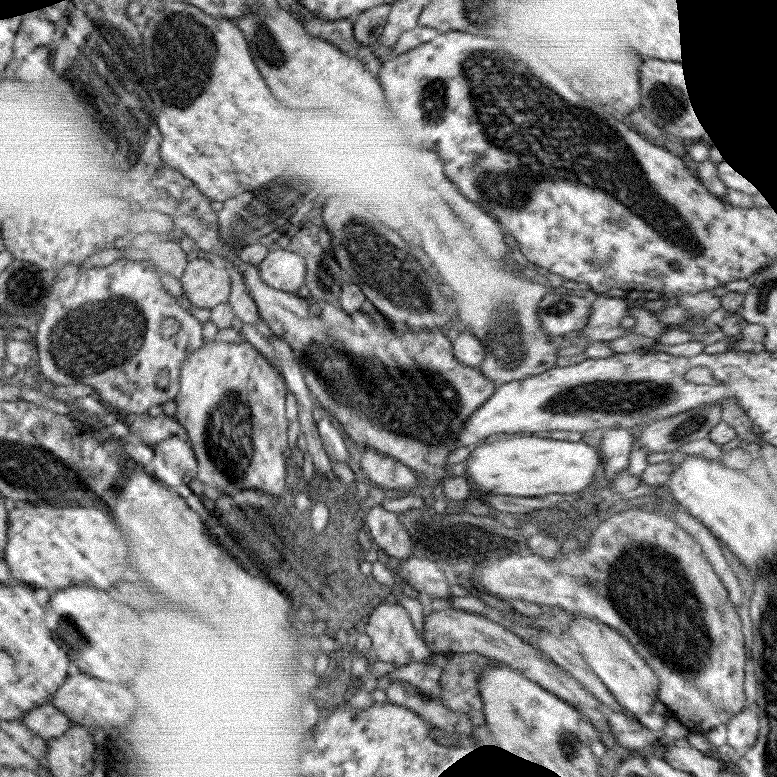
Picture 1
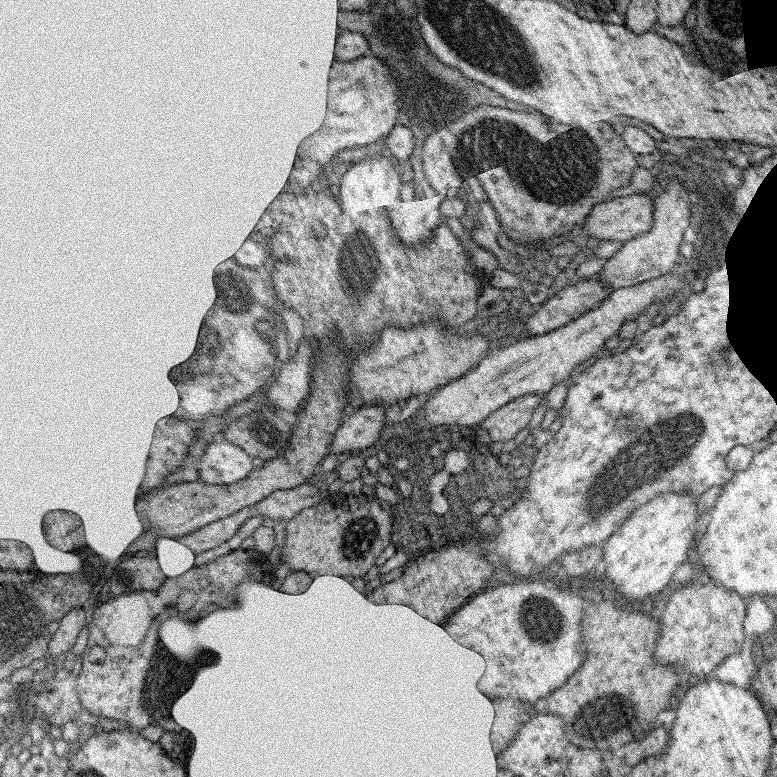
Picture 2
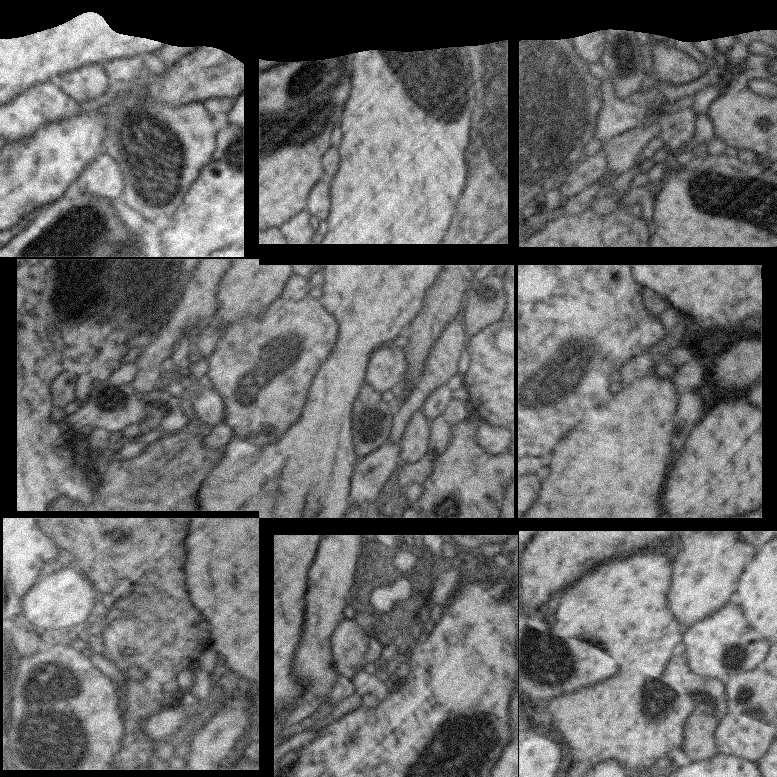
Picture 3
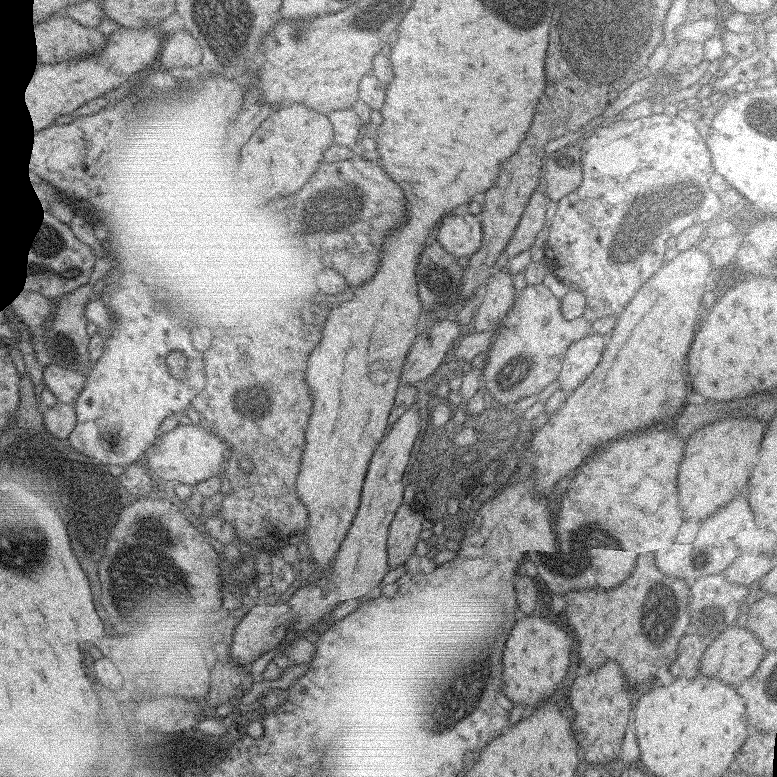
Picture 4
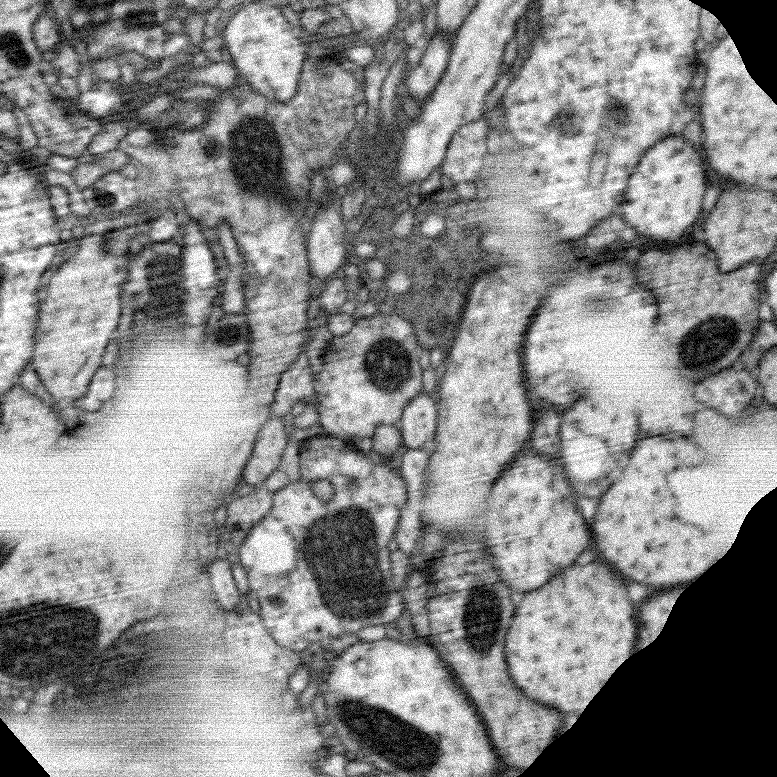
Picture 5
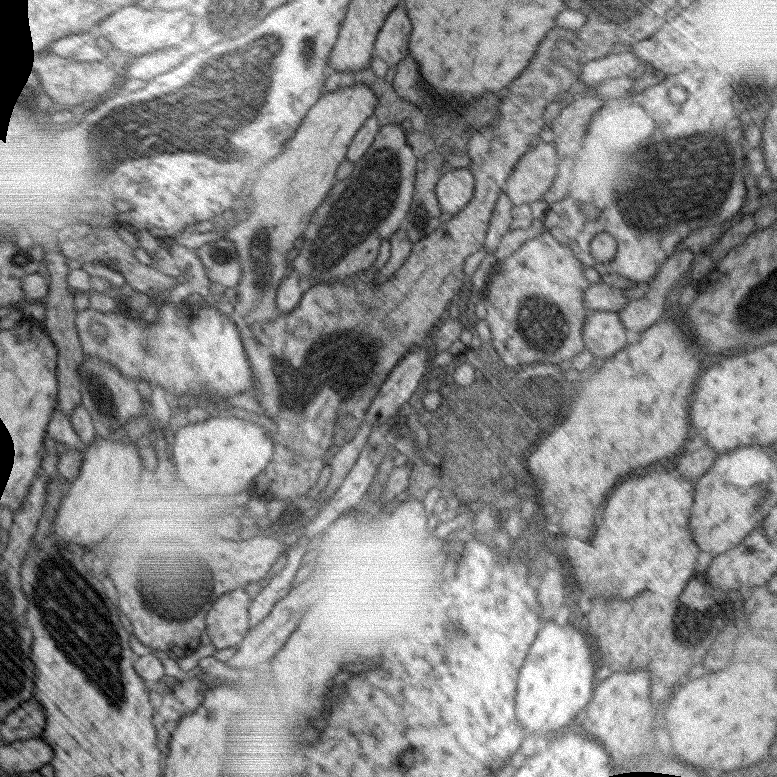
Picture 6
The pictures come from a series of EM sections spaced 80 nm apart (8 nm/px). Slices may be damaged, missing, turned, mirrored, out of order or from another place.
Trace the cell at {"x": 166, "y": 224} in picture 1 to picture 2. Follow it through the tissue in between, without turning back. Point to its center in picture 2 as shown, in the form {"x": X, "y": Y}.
{"x": 62, "y": 641}

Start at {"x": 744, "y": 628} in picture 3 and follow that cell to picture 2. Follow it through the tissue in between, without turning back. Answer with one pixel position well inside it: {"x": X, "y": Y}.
{"x": 540, "y": 750}

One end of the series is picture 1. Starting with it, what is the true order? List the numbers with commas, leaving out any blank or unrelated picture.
1, 6, 5, 2, 4, 3

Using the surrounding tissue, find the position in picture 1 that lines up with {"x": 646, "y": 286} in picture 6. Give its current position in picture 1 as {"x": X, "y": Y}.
{"x": 129, "y": 423}

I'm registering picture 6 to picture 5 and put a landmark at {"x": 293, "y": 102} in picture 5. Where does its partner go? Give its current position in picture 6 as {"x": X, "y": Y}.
{"x": 268, "y": 452}

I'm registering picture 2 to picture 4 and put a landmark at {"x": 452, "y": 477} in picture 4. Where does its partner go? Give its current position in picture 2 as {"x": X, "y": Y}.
{"x": 455, "y": 482}

